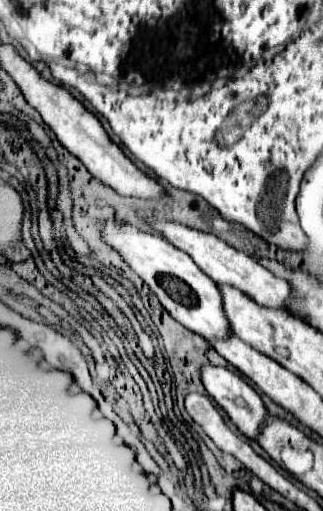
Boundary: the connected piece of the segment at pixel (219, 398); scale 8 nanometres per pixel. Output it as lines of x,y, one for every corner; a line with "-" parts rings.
200,365
198,369
200,373
200,381
204,385
204,389
208,391
208,395
230,415
232,423
250,439
256,439
258,429
266,417
266,407
260,399
260,395
234,371
226,369
226,367
216,367
216,365

